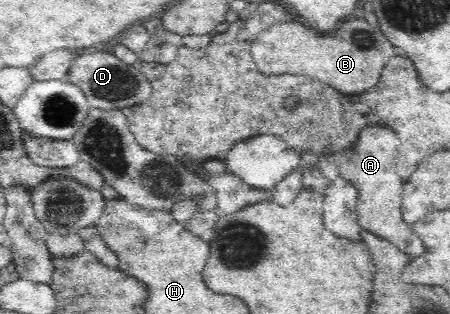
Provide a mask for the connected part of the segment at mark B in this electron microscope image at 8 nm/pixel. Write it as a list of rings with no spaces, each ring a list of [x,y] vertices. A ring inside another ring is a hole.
[[[290,19],[271,25],[257,37],[251,53],[262,73],[312,77],[346,95],[375,87],[388,60],[402,55],[402,50],[392,45],[380,29],[362,19],[345,20],[330,32],[320,32]]]

